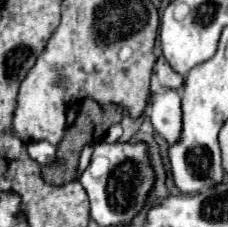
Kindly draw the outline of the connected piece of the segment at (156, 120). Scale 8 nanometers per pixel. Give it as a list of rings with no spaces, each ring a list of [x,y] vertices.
[[[164,89],[152,93],[148,103],[148,115],[158,135],[162,135],[168,143],[174,143],[180,137],[182,129],[182,109],[180,95],[174,89]]]

